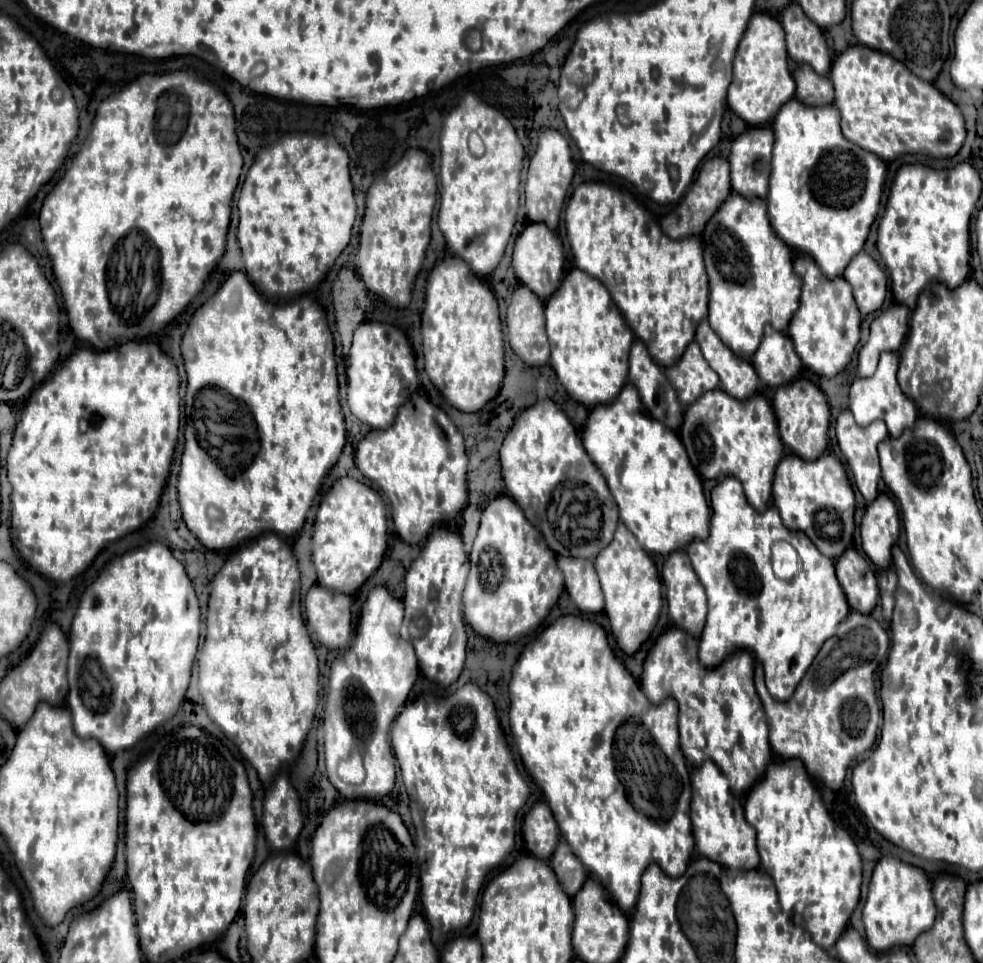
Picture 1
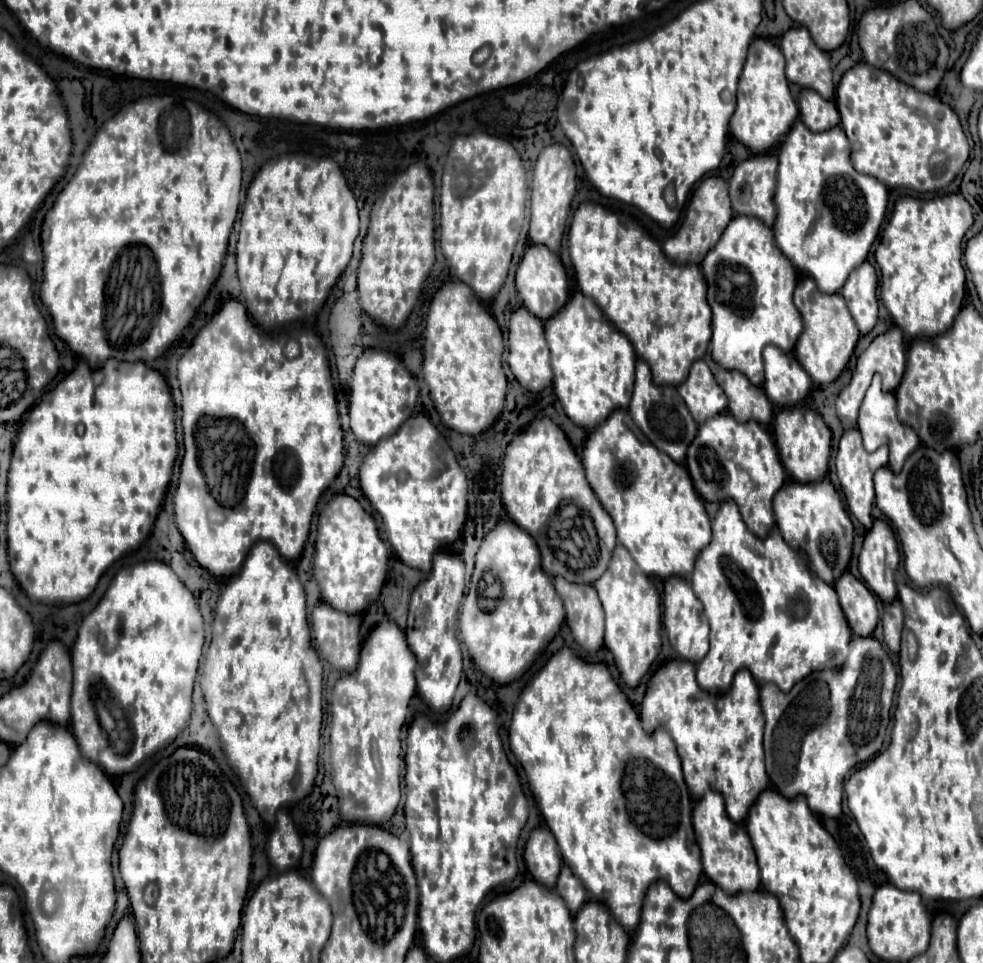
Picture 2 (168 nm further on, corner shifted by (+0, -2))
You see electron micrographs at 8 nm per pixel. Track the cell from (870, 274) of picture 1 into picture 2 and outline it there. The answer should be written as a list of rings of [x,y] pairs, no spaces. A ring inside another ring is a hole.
[[[870,262],[860,264],[856,272],[846,280],[840,294],[846,298],[848,310],[860,330],[868,334],[878,320],[878,274]]]

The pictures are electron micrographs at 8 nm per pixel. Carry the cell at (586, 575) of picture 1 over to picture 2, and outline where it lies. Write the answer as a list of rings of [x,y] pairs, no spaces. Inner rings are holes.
[[[564,576],[554,578],[566,608],[566,622],[574,640],[586,650],[596,652],[604,642],[604,612],[592,584],[568,582]]]

